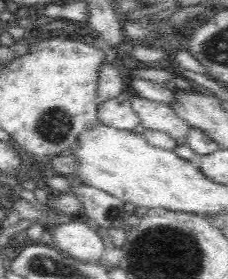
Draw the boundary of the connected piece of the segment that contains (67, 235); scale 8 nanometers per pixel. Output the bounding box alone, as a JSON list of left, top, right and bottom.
[52,219,106,262]

